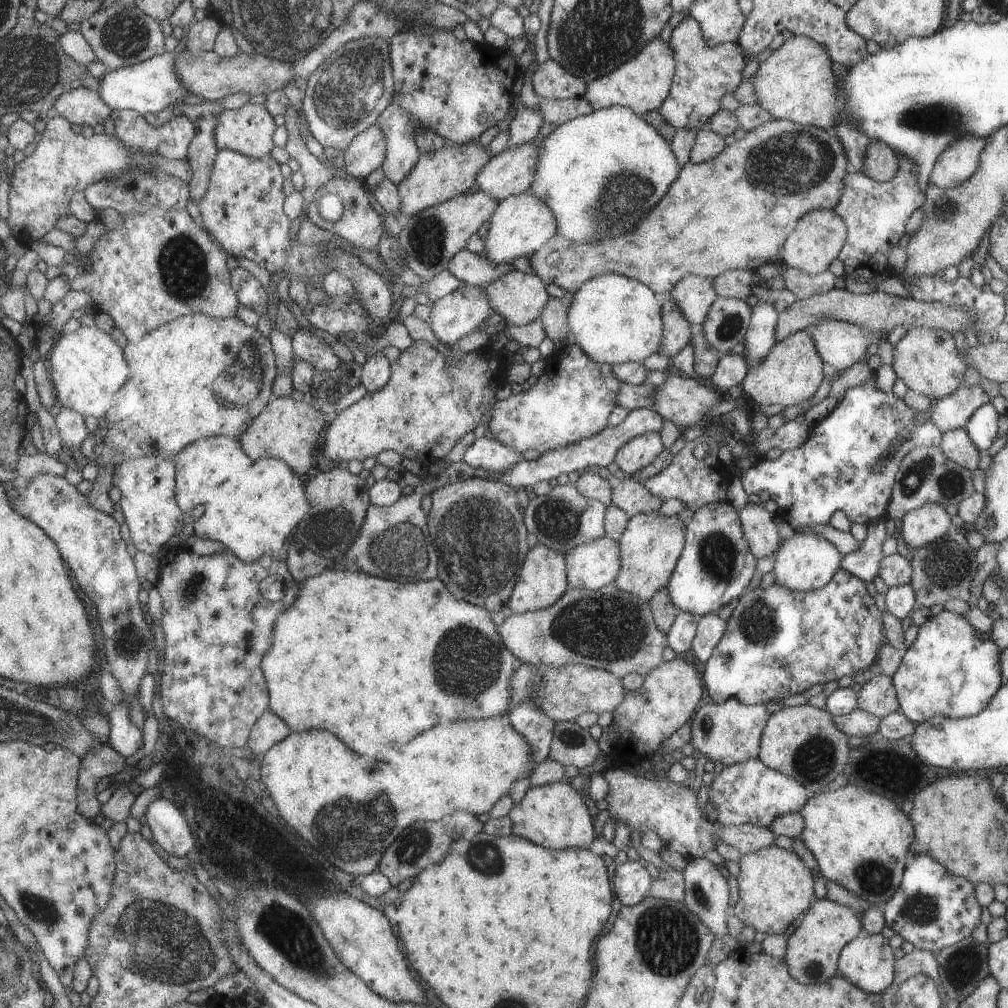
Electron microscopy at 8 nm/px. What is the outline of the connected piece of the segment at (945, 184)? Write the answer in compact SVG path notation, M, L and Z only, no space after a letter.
M963 135L945 147L936 159L928 176L929 183L942 189L952 189L965 182L978 167L982 148L988 143L985 137Z

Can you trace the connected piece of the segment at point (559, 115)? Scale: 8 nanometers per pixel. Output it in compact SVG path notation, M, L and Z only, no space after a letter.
M582 96L557 99L556 101L539 99L537 108L540 110L543 120L546 123L553 122L553 124L556 125L560 125L572 118L577 118L593 111L590 103Z

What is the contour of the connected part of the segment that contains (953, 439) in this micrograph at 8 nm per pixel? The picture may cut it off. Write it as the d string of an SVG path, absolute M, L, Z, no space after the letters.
M963 427L942 432L942 436L938 446L947 460L970 471L977 468L977 461L982 453L976 449Z

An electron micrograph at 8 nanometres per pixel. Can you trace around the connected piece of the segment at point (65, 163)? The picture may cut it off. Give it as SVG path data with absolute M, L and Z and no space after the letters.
M50 114L47 127L33 148L16 160L9 184L9 214L5 221L18 242L25 246L30 240L53 230L61 216L69 215L69 204L75 192L84 191L109 175L119 176L129 165L135 165L144 172L165 173L186 183L192 177L186 159L169 160L155 154L135 153L121 139L112 135L85 137L73 130L73 123L65 116Z

